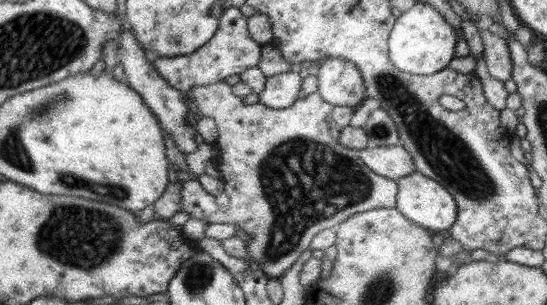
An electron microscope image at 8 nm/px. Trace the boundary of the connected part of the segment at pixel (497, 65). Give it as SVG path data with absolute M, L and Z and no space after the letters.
M489 29L479 30L483 40L484 51L482 56L485 59L488 73L492 78L505 82L511 79L512 60L506 38L491 34Z

